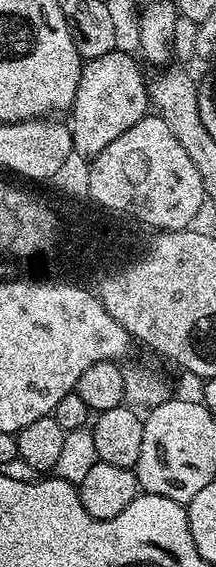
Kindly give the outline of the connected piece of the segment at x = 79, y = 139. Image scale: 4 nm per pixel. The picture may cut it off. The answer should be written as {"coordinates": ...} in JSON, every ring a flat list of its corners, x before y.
{"coordinates":[[116,48,104,56,89,59,83,65,80,84,76,88,72,107,74,119,68,122,74,154,83,154,86,160,93,160,97,154,104,152,104,148,108,148,108,144,112,144,112,140,124,136,132,124,147,117,151,106,148,78,142,75,132,55]]}

